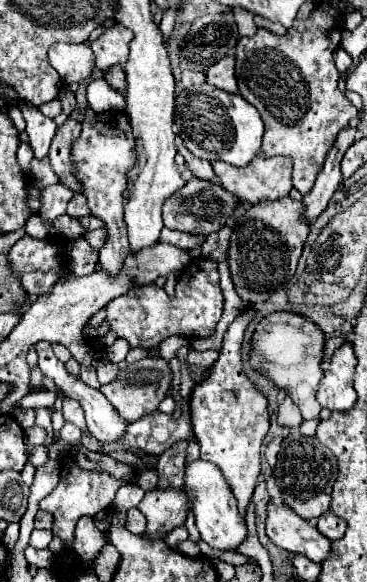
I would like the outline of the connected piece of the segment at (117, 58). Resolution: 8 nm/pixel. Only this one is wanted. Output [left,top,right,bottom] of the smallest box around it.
[91,24,133,72]

